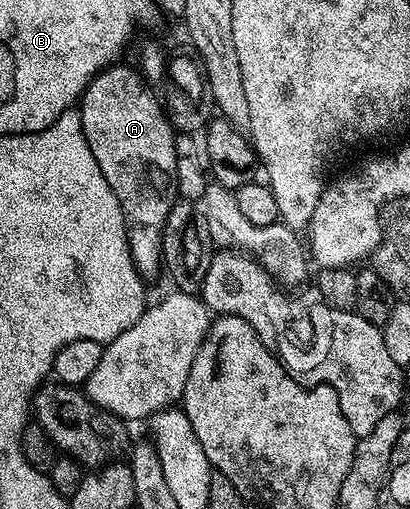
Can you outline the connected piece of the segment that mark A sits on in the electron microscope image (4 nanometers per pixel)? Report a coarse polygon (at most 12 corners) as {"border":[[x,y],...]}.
{"border":[[100,70],[83,136],[142,278],[162,269],[175,131],[140,73]]}

